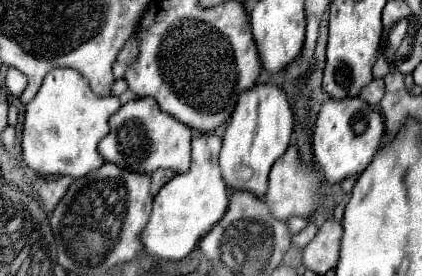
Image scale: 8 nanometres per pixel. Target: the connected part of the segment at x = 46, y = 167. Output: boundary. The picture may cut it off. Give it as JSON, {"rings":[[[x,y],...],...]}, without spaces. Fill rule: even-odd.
{"rings":[[[55,68],[43,80],[41,90],[37,96],[27,104],[25,114],[25,128],[23,128],[23,158],[29,168],[33,168],[39,176],[71,176],[83,178],[91,170],[97,170],[105,164],[103,156],[99,154],[97,146],[101,138],[109,134],[109,118],[121,108],[117,96],[97,96],[89,82],[73,68]]]}

